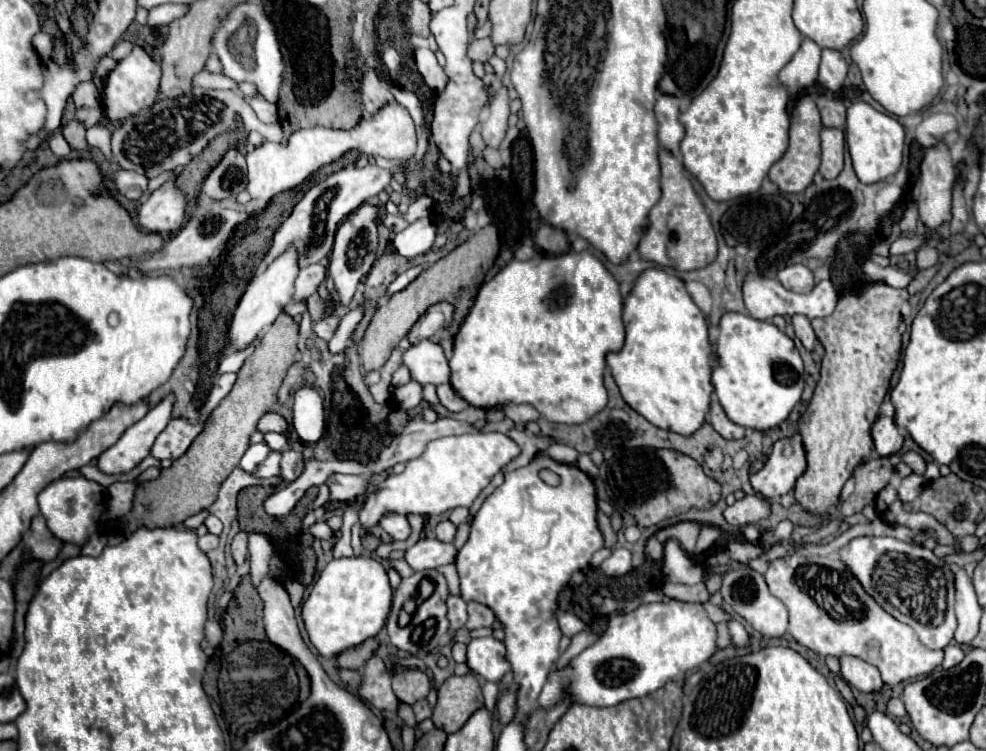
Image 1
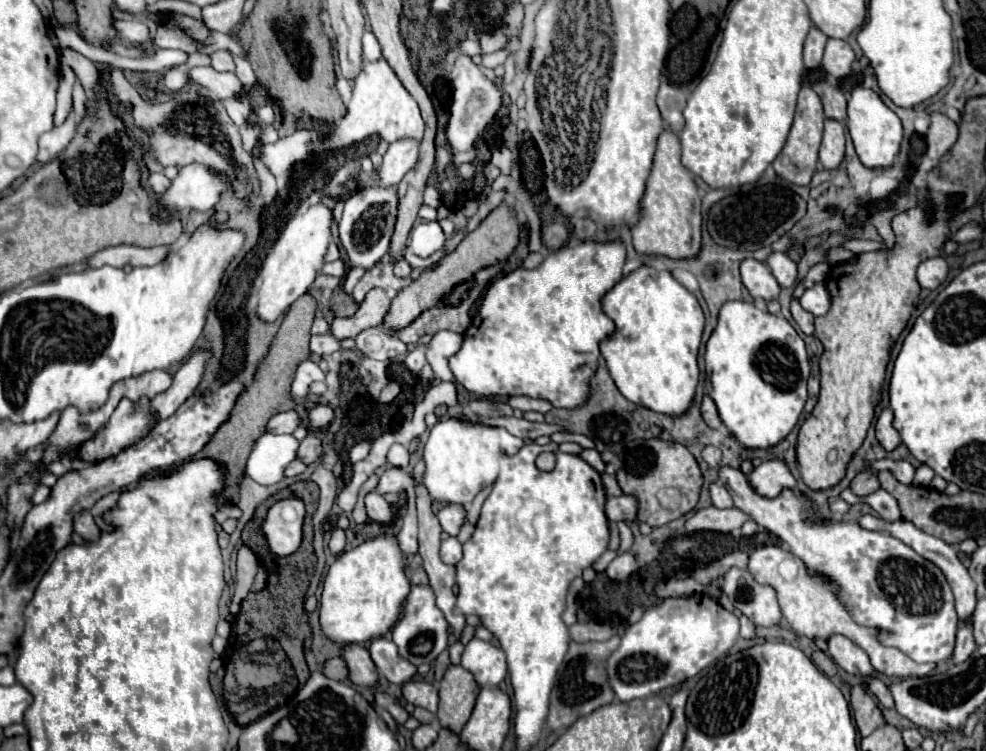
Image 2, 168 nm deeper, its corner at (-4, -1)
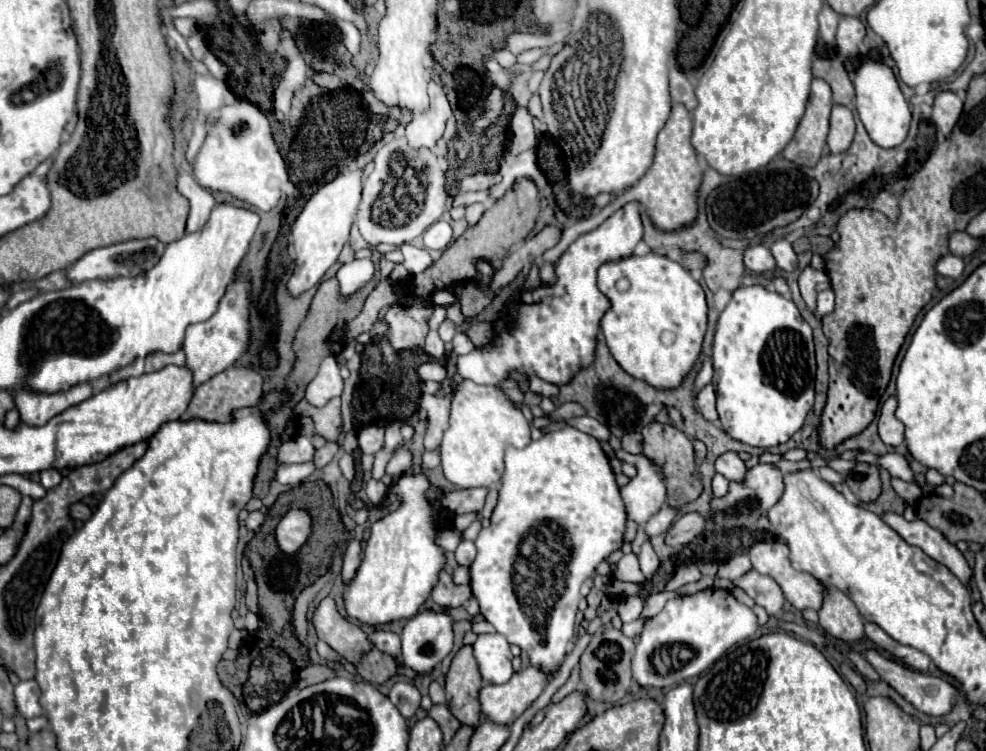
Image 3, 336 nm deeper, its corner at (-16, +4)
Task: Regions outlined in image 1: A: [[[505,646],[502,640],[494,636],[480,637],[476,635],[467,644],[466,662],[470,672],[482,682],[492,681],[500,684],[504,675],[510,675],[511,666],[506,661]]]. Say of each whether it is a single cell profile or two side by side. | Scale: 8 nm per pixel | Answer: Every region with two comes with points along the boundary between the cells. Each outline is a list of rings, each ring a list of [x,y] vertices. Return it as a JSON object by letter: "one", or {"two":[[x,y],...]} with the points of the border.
{"A":"one"}

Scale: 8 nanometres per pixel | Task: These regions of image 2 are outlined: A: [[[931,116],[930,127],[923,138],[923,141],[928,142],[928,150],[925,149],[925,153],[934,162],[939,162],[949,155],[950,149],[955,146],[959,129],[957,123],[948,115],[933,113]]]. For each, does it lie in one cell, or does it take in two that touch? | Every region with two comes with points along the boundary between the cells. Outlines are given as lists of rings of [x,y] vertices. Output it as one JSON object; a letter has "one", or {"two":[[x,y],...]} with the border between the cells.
{"A":"one"}

